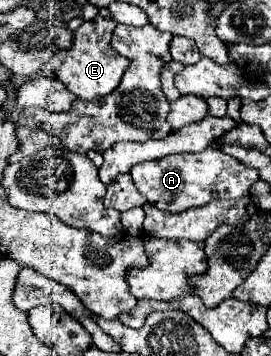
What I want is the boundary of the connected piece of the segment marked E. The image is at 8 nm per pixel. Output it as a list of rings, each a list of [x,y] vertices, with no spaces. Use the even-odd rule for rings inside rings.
[[[97,17],[93,21],[85,21],[75,31],[73,47],[57,51],[55,57],[45,63],[43,71],[45,73],[53,73],[59,81],[65,83],[65,87],[73,95],[77,95],[79,99],[85,99],[85,101],[91,101],[91,99],[105,97],[105,95],[113,93],[119,87],[125,69],[129,67],[129,59],[119,55],[111,47],[111,35],[113,35],[115,25],[117,23],[113,19],[105,19],[105,17]]]

